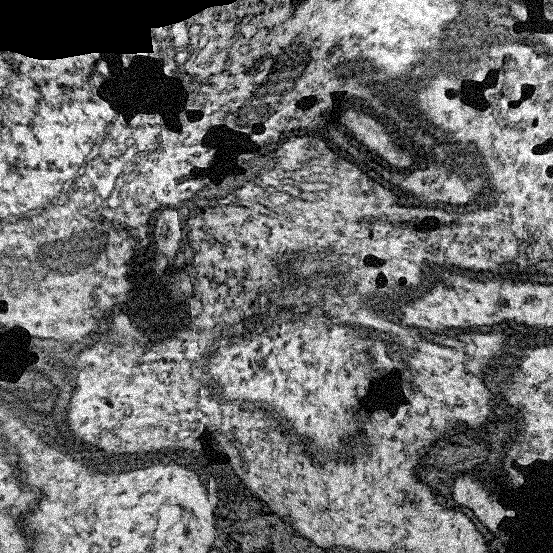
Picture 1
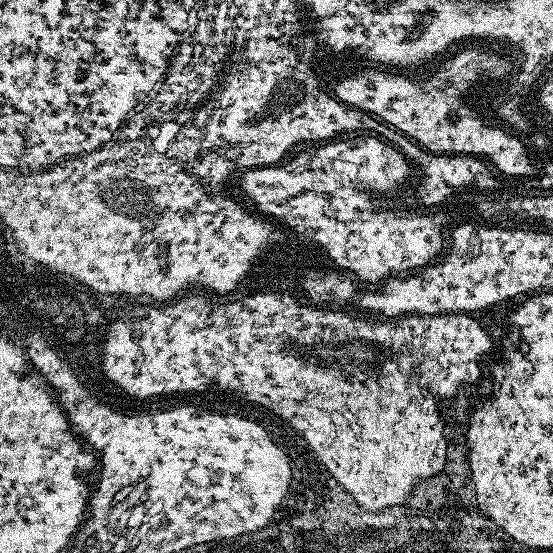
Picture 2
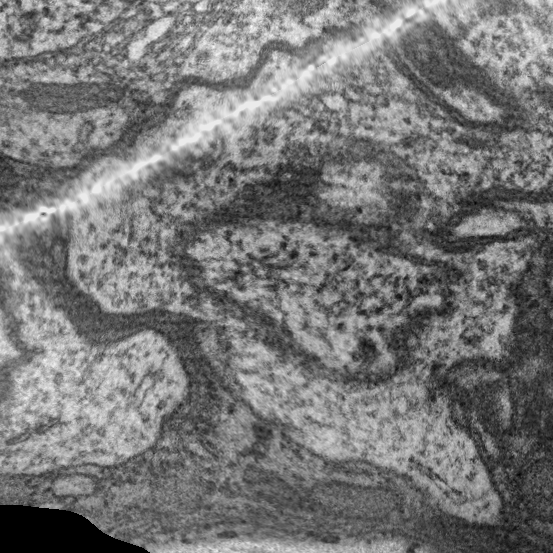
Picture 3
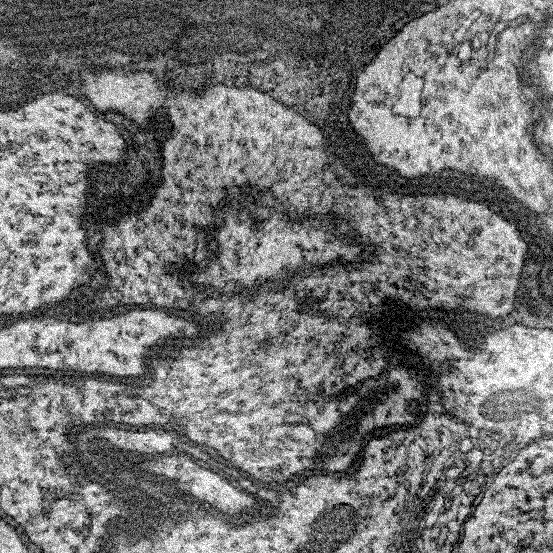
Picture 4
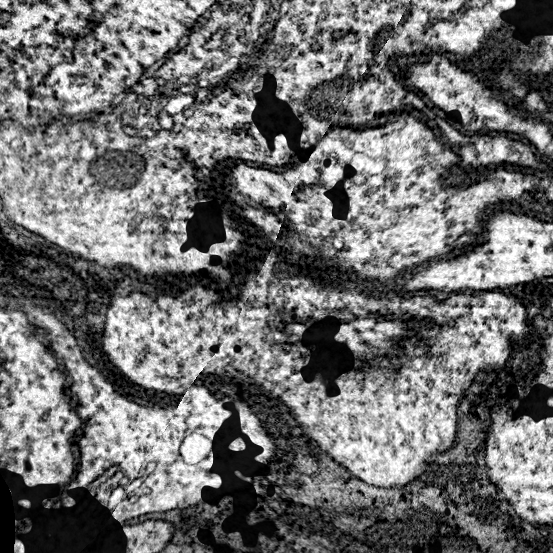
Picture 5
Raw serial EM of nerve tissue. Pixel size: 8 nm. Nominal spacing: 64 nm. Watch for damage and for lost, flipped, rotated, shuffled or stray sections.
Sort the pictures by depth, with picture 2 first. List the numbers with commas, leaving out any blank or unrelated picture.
2, 5, 4, 1, 3

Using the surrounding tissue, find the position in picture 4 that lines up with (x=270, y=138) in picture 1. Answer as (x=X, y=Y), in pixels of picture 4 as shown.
(x=312, y=491)

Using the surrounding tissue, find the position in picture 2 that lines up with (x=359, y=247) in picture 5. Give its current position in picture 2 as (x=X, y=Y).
(x=354, y=253)

